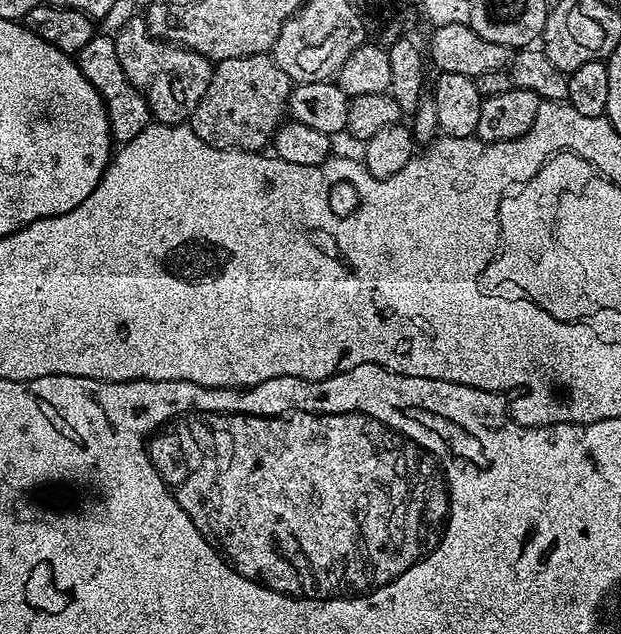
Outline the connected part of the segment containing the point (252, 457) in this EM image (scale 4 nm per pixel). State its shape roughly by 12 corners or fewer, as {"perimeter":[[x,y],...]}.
{"perimeter":[[365,409],[141,433],[241,581],[369,601],[449,533],[445,461]]}

